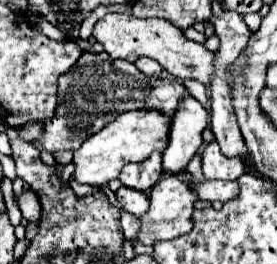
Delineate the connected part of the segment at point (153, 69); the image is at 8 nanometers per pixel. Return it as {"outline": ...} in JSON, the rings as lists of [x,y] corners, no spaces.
{"outline":[[[139,59],[137,63],[135,63],[147,77],[155,77],[155,79],[159,79],[159,75],[161,75],[161,71],[163,71],[163,67],[157,63],[157,61],[151,61],[151,59]]]}

